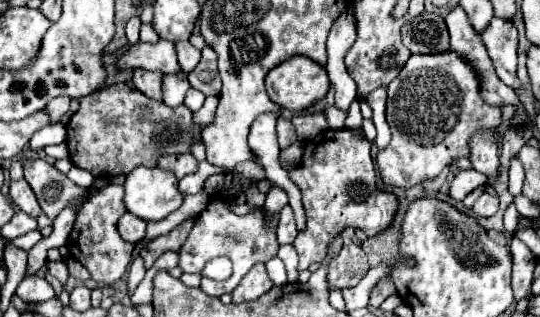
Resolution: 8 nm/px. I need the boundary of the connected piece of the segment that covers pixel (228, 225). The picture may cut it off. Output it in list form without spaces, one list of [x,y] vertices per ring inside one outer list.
[[[216,195],[212,197],[210,205],[196,215],[194,227],[186,239],[186,243],[180,249],[180,269],[184,273],[202,273],[204,265],[214,259],[214,257],[228,257],[232,261],[232,275],[226,281],[214,281],[208,277],[202,277],[202,291],[212,295],[212,297],[220,297],[224,293],[232,293],[238,283],[242,281],[242,277],[252,269],[254,263],[266,263],[272,257],[276,257],[278,251],[278,241],[276,235],[270,233],[266,229],[266,213],[264,209],[256,209],[244,217],[234,215],[234,211],[228,209],[228,203],[224,201],[224,197]]]

